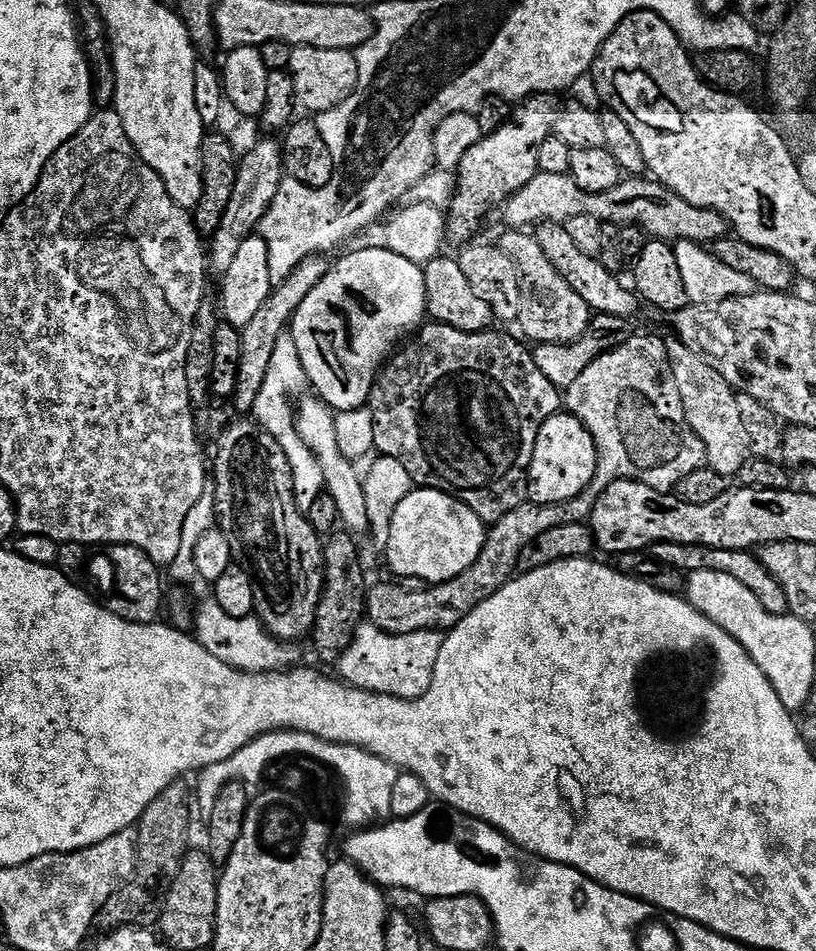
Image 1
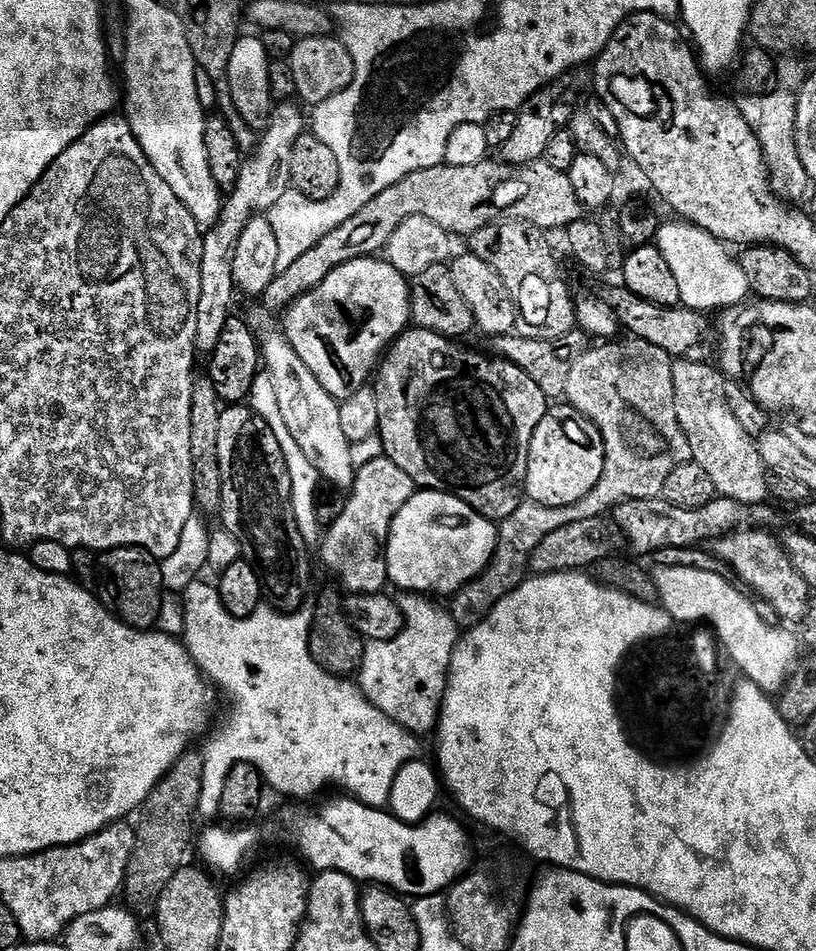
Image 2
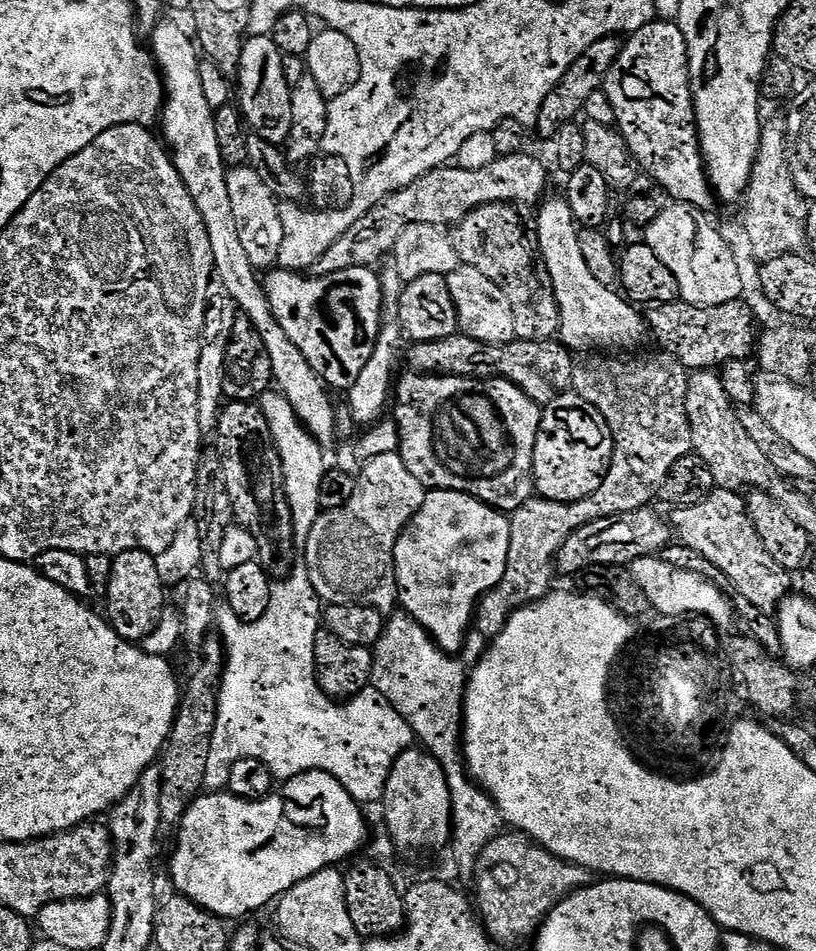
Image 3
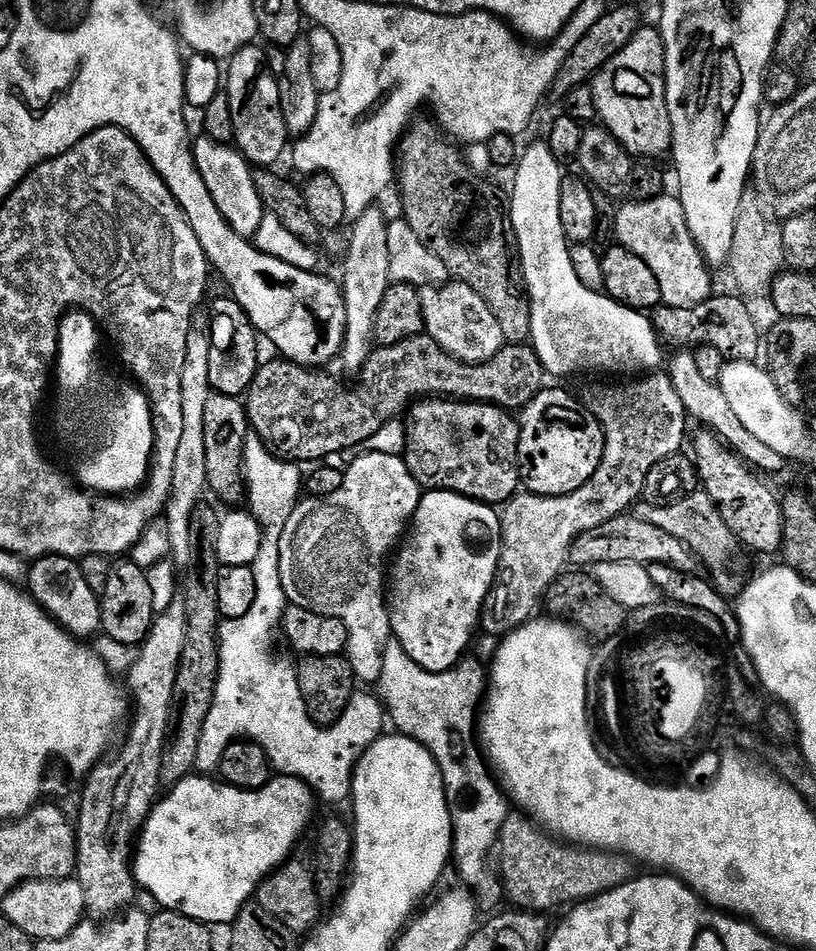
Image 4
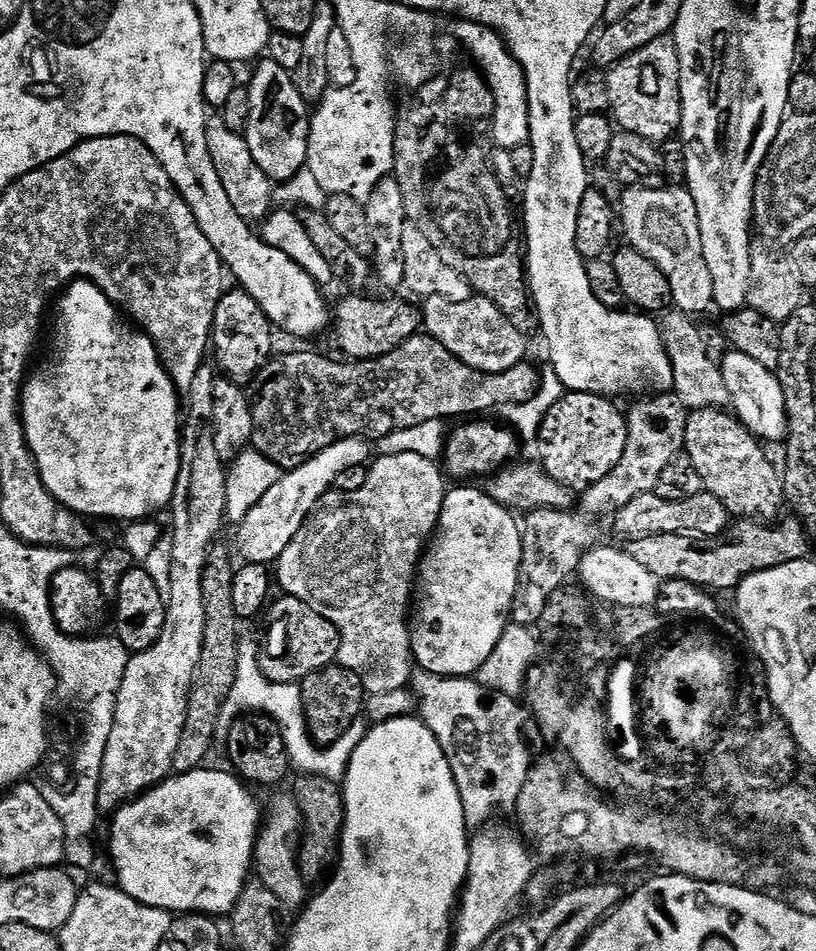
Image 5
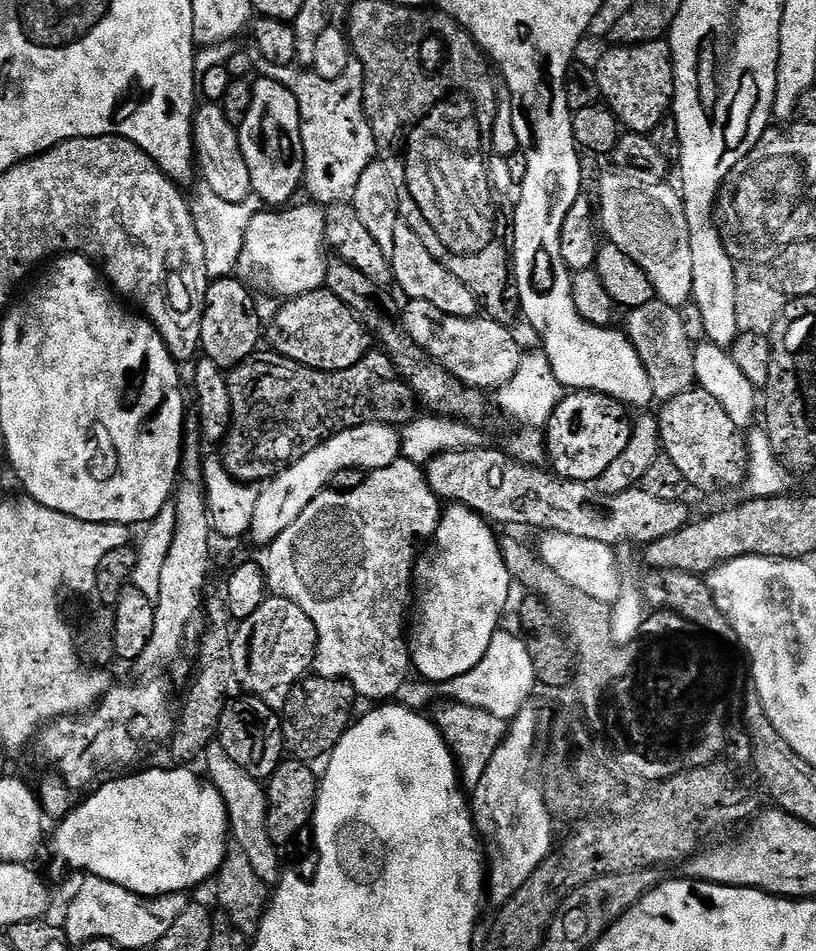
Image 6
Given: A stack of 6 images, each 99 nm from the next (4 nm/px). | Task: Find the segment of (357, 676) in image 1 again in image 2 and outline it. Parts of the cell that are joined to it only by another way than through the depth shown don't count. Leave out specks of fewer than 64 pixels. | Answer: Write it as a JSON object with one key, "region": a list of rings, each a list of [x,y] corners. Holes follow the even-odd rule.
{"region":[[[424,594],[407,597],[404,629],[393,640],[365,643],[358,683],[364,697],[395,724],[400,724],[417,737],[435,733],[440,723],[440,707],[448,688],[448,671],[452,655],[462,635],[451,611],[435,608]]]}

